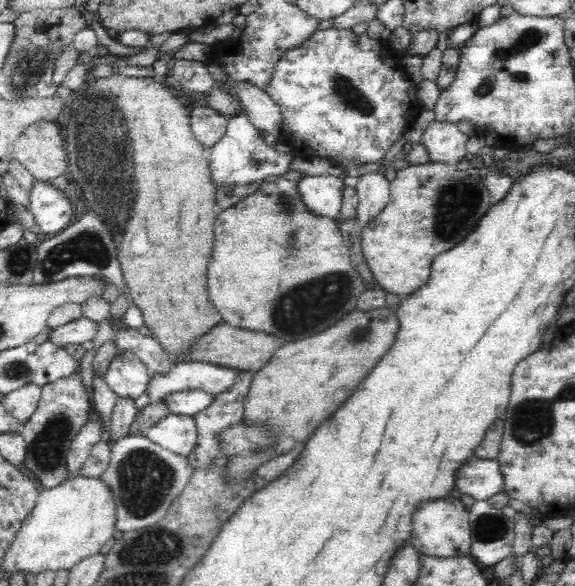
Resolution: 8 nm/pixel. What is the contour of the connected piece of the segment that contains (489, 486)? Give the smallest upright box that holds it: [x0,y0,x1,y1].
[454,458,504,502]

